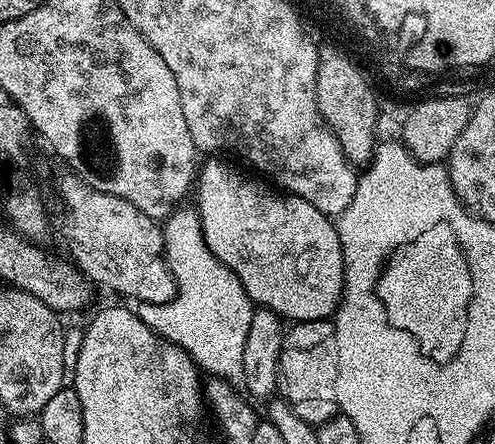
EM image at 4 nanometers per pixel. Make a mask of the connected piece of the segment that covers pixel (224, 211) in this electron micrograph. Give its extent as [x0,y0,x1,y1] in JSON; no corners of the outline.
[195,159,345,322]

